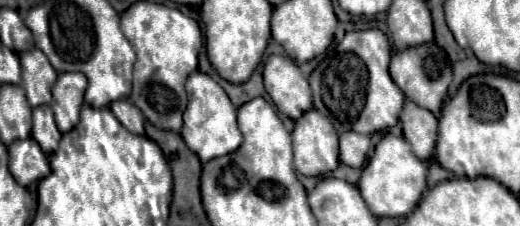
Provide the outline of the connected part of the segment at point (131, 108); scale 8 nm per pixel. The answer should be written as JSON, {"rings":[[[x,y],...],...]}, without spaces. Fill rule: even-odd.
{"rings":[[[115,100],[109,108],[111,108],[111,112],[117,116],[117,120],[119,120],[129,132],[133,132],[133,134],[145,134],[145,130],[143,130],[145,118],[143,118],[141,110],[139,110],[135,104],[131,104],[131,102],[127,102],[127,100]]]}

